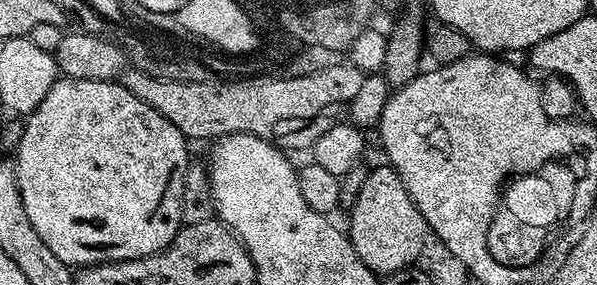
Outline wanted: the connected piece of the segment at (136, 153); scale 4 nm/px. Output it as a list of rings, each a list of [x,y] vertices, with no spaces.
[[[65,76],[59,77],[53,88],[40,100],[38,107],[25,119],[26,127],[24,136],[20,140],[16,151],[16,169],[18,183],[20,184],[20,196],[24,204],[24,212],[28,212],[28,220],[32,220],[32,228],[40,232],[40,240],[52,248],[52,253],[71,268],[85,268],[99,266],[101,262],[123,262],[124,260],[136,260],[144,256],[159,254],[178,235],[184,223],[182,220],[182,201],[184,200],[184,184],[186,173],[190,171],[192,159],[188,139],[160,112],[148,108],[144,100],[132,96],[128,88],[124,88],[117,81],[97,82],[96,80],[76,80]]]

